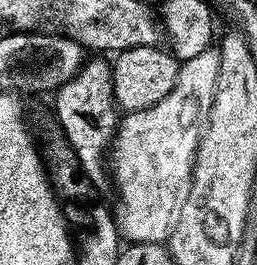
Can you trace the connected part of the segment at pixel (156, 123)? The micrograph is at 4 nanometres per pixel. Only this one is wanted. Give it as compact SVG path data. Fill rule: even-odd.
M211 46L202 54L185 61L179 67L176 86L156 106L139 112L127 112L119 119L118 131L108 153L108 168L115 180L114 188L126 209L116 216L119 233L130 244L160 244L169 237L178 220L178 211L188 198L190 180L194 177L194 151L202 137L203 125L210 114L216 94L216 78L220 74L220 54Z

